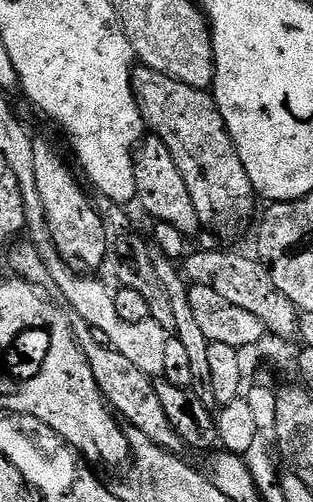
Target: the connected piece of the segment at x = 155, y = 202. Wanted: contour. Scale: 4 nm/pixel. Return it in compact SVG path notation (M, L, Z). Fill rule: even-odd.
M144 136L135 150L135 192L138 204L143 204L144 211L155 217L156 222L171 224L184 235L201 229L199 212L193 207L193 199L189 199L189 187L181 179L181 171L177 171L177 163L160 137Z

